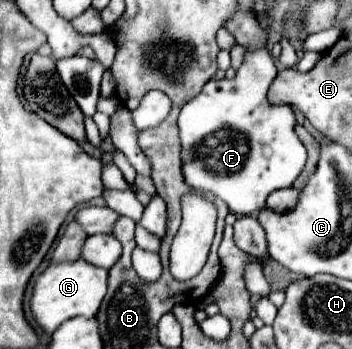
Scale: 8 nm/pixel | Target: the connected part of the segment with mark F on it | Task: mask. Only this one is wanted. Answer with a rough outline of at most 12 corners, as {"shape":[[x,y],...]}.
{"shape":[[246,50],[178,116],[188,186],[238,216],[306,162],[276,66]]}

